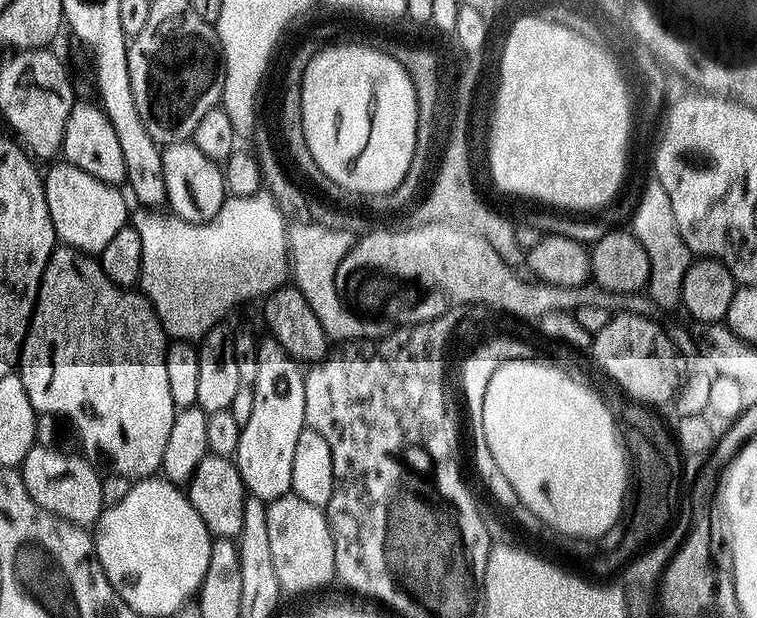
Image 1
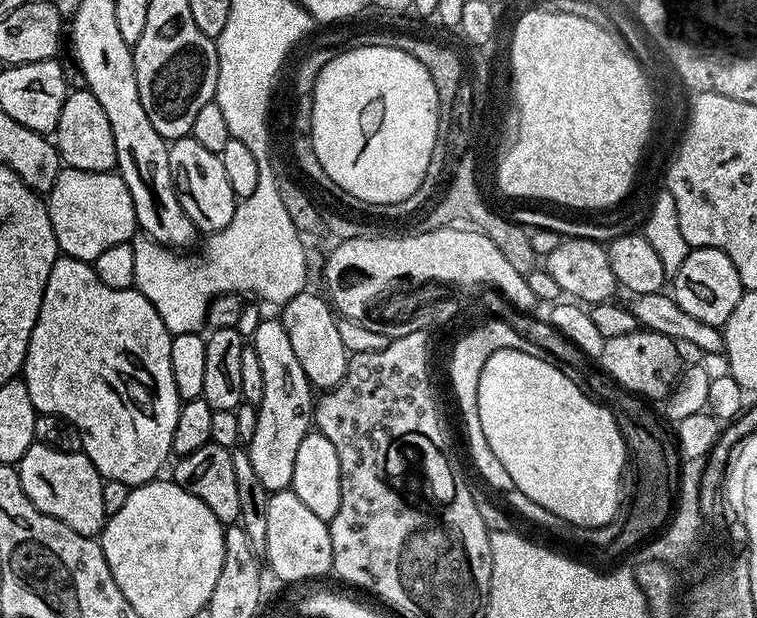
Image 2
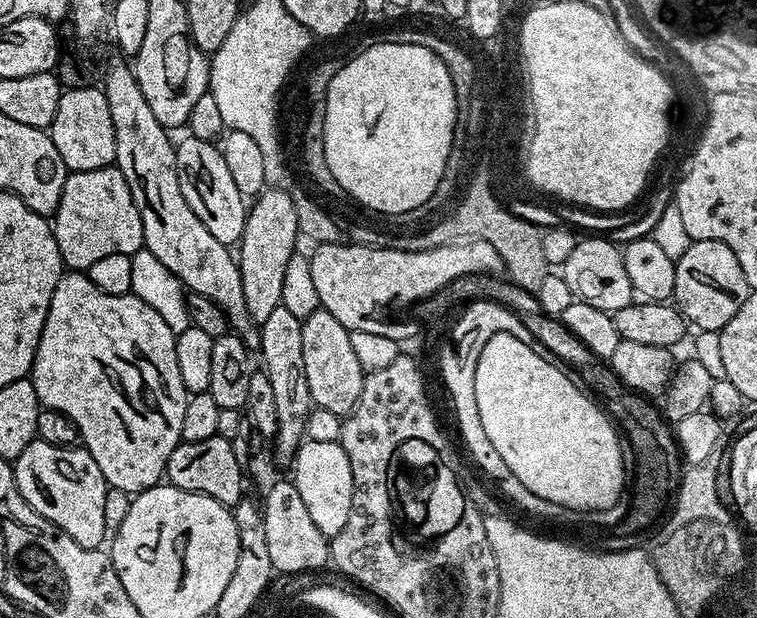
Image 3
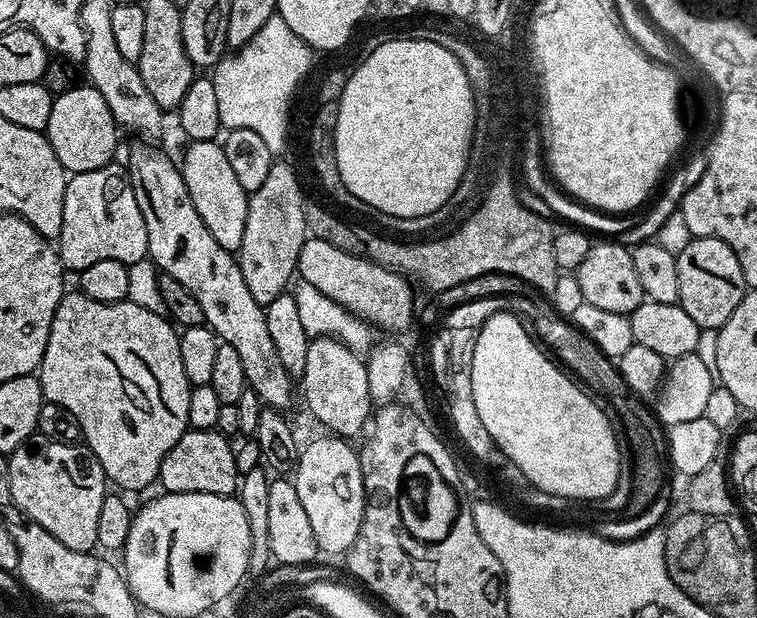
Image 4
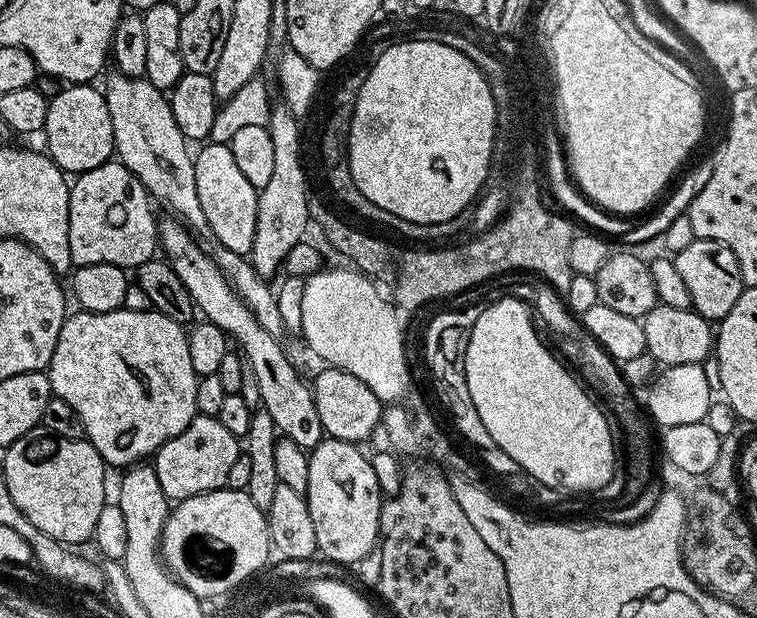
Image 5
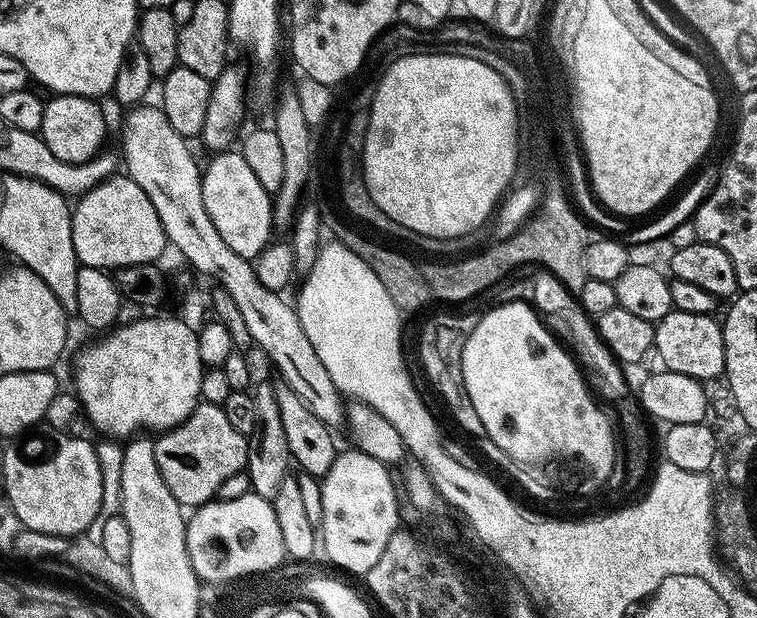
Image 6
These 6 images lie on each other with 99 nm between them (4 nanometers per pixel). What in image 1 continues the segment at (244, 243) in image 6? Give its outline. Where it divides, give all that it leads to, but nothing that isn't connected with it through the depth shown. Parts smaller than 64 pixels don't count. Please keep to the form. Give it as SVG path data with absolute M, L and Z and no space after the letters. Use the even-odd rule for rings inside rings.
M191 142L169 144L161 151L160 157L162 174L166 178L167 207L187 224L205 224L214 219L226 199L221 165L206 158L206 154Z

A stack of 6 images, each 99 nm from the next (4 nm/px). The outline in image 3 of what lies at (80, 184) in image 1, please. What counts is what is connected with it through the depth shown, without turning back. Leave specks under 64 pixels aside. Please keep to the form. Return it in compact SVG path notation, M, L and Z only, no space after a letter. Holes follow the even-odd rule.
M115 166L68 173L66 182L62 186L62 198L58 202L58 210L54 217L54 231L60 256L64 259L65 269L68 270L86 270L94 266L94 262L108 257L109 254L132 256L144 248L144 231L142 218L138 214L138 206L134 206L134 198L130 194L130 186L126 178Z

